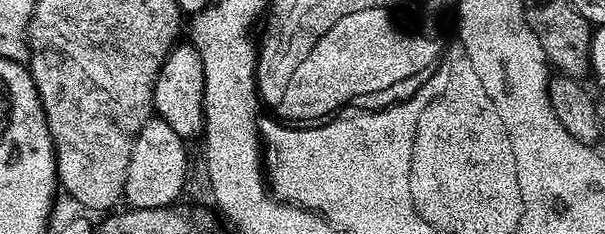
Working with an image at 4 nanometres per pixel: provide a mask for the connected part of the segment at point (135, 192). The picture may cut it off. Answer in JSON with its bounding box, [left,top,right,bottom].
[123,117,188,209]

